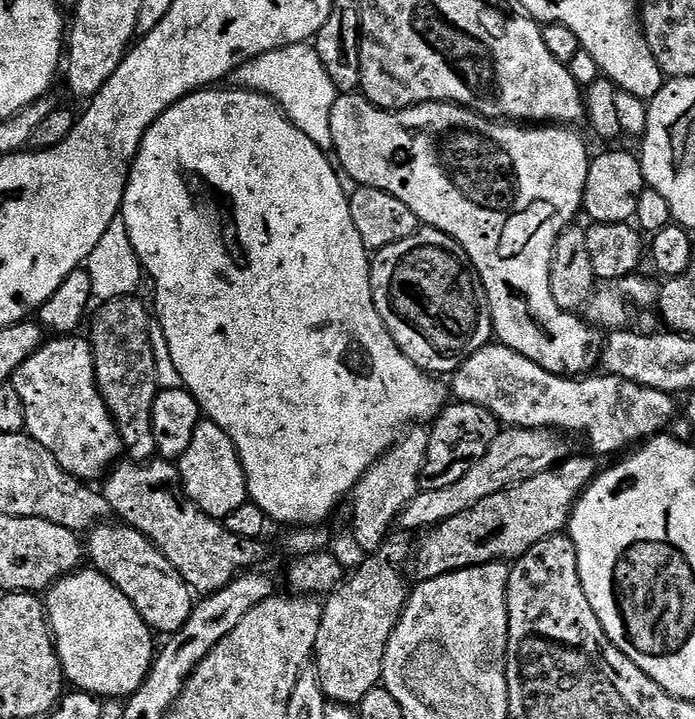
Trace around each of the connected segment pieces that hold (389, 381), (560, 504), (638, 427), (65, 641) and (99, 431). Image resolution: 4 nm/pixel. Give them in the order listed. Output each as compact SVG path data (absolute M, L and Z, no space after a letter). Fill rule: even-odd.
M209 86L199 92L192 92L189 96L183 96L178 103L167 108L154 121L150 130L146 130L146 134L140 143L140 149L136 151L136 159L132 162L132 170L128 173L128 185L124 191L122 215L126 222L126 230L130 230L130 242L134 242L134 250L140 259L141 269L145 273L153 272L156 275L154 316L166 334L166 346L170 346L170 358L174 358L174 366L180 375L180 383L187 388L189 394L198 402L201 413L218 426L222 426L222 430L226 430L226 434L230 434L230 442L234 442L234 446L238 450L238 458L242 462L242 470L246 474L249 501L257 504L268 515L269 521L276 523L277 520L280 524L288 524L287 526L320 526L325 523L324 519L339 506L340 499L343 496L345 499L356 487L356 483L364 477L366 470L370 470L370 466L374 466L374 462L381 454L387 452L400 439L405 429L413 422L435 420L440 414L440 409L445 407L446 399L444 400L444 392L440 389L439 382L436 381L439 379L433 378L418 366L414 366L414 362L410 362L410 358L406 358L406 354L402 354L402 350L394 342L390 330L386 330L386 322L382 322L382 318L374 306L372 287L370 286L370 274L372 273L370 253L366 246L362 246L362 237L360 237L358 229L354 227L354 222L350 219L349 193L346 188L344 192L343 186L340 185L340 180L342 181L341 173L334 167L329 153L322 151L318 146L314 146L314 142L310 142L310 138L306 138L306 134L302 134L302 130L298 130L298 126L294 126L294 122L288 120L288 115L280 109L280 105L275 104L266 94L248 92L244 88L235 86L224 87L228 86Z
M569 455L550 470L542 470L542 474L534 474L534 478L526 478L526 482L518 486L490 494L490 498L474 502L470 510L462 510L462 514L454 514L454 518L427 529L421 535L424 537L414 544L410 568L416 571L415 579L442 578L451 572L479 564L515 562L538 542L561 535L572 517L572 507L602 471L601 461L595 455L587 455Z
M490 342L482 350L470 354L462 366L451 373L452 392L457 401L462 404L482 406L494 414L501 425L510 428L547 428L561 434L577 432L588 439L588 444L597 457L615 457L623 453L629 446L639 445L651 436L661 435L664 428L672 420L672 415L677 415L678 404L673 397L662 390L654 390L650 386L638 386L638 382L626 382L617 376L599 374L600 376L585 375L583 378L559 376L550 374L550 370L542 370L530 358L510 350L499 342Z
M88 566L56 581L46 593L48 627L52 630L52 641L62 662L65 681L73 689L83 690L97 698L127 698L142 686L152 669L154 633L148 623L134 610L134 602L114 586L102 573Z
M64 334L59 338L49 339L35 354L26 358L22 366L18 366L10 383L14 390L18 390L18 398L22 398L22 406L26 410L24 432L46 446L46 450L54 454L58 466L62 466L66 474L85 482L96 482L121 459L125 446L120 440L112 411L106 406L96 385L92 345L82 337L80 334Z

